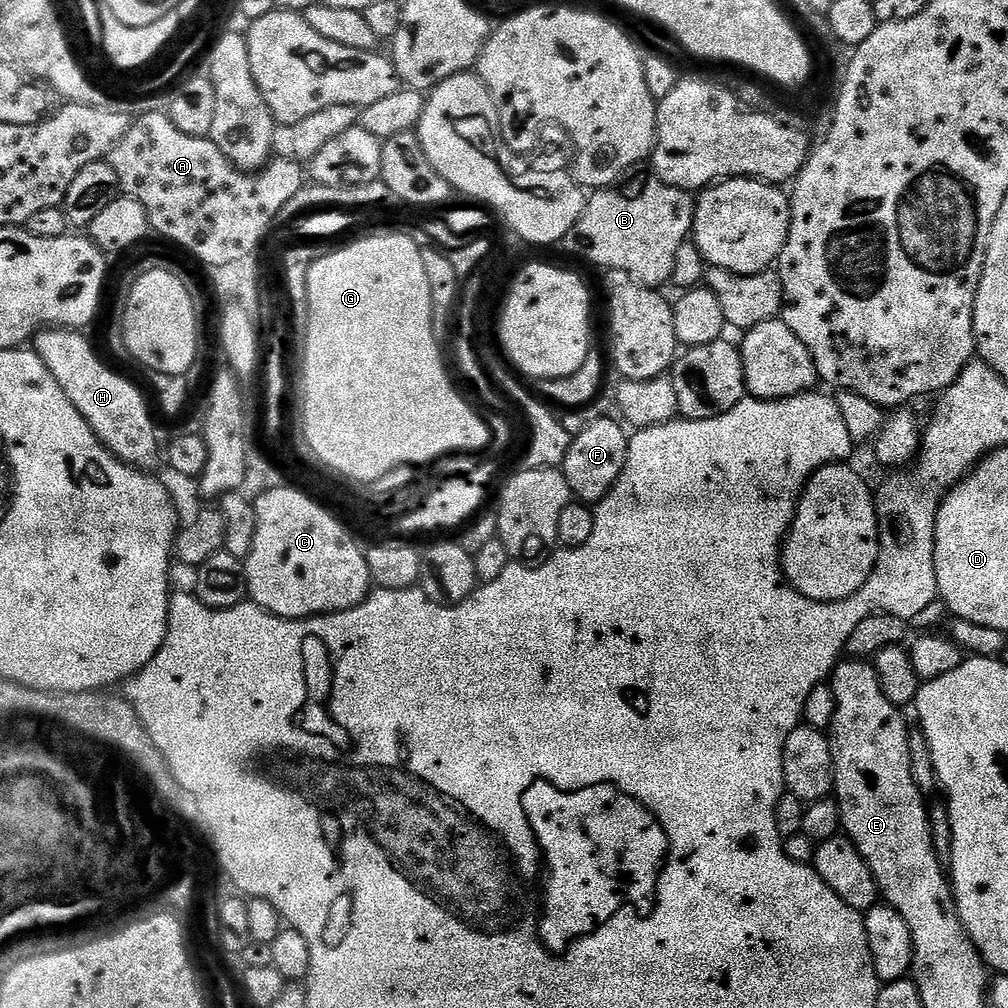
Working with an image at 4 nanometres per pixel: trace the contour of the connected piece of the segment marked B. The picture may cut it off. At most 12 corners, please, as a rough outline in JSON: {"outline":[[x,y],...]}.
{"outline":[[655,178],[596,190],[562,248],[663,289],[696,216]]}

